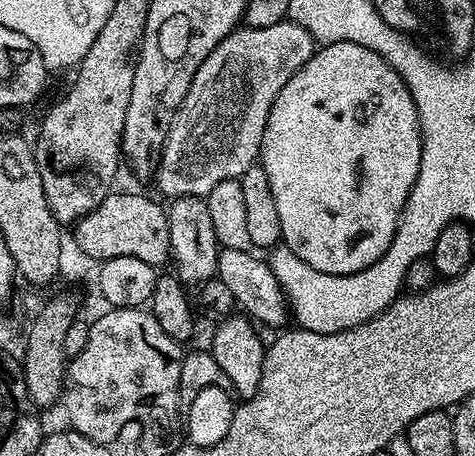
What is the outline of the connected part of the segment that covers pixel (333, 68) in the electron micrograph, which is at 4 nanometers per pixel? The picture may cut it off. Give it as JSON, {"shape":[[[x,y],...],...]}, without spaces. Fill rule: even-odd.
{"shape":[[[350,41],[321,45],[314,52],[313,57],[307,59],[307,63],[303,63],[303,67],[299,67],[299,71],[295,71],[295,75],[291,75],[291,79],[287,79],[287,87],[283,87],[283,91],[279,91],[279,95],[275,95],[275,103],[271,103],[271,115],[267,115],[267,127],[263,131],[261,156],[259,158],[259,164],[263,167],[263,171],[267,171],[267,179],[271,182],[271,195],[275,195],[275,207],[279,211],[279,227],[281,228],[281,241],[284,248],[290,249],[296,257],[303,259],[303,263],[307,263],[307,267],[315,267],[315,271],[323,271],[327,275],[351,275],[352,273],[358,273],[367,267],[371,267],[371,263],[378,261],[383,255],[383,251],[387,251],[387,247],[393,242],[393,236],[397,230],[403,207],[407,203],[407,195],[411,195],[411,187],[415,187],[415,179],[419,175],[420,162],[421,125],[419,124],[419,115],[415,107],[415,99],[411,99],[411,91],[407,91],[403,79],[395,71],[395,67],[391,67],[391,63],[387,63],[387,59],[383,59],[375,51],[371,51],[367,47],[359,47],[359,43],[351,43]]]}

